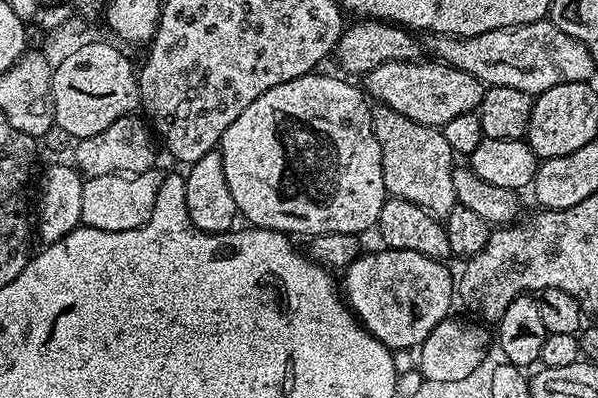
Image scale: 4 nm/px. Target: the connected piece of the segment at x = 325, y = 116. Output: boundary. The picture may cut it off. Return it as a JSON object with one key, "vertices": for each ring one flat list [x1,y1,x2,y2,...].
{"vertices":[[323,72,305,74,296,80,288,80,284,84,276,84,276,88,268,88,264,96,252,100,232,124,224,132,220,143,220,153,224,160,224,176,228,179,228,188,232,192,232,200,236,200,236,208,243,219,247,218,250,226,263,226,265,230,280,230,284,234,299,236,313,236,316,234,331,234,344,232,345,234,365,235,365,230,373,231,378,224,380,208,384,208,388,197,382,171,382,157,380,156,380,140,376,140,376,132,372,128,372,106,367,95,361,89,357,90,345,77,329,78]]}

